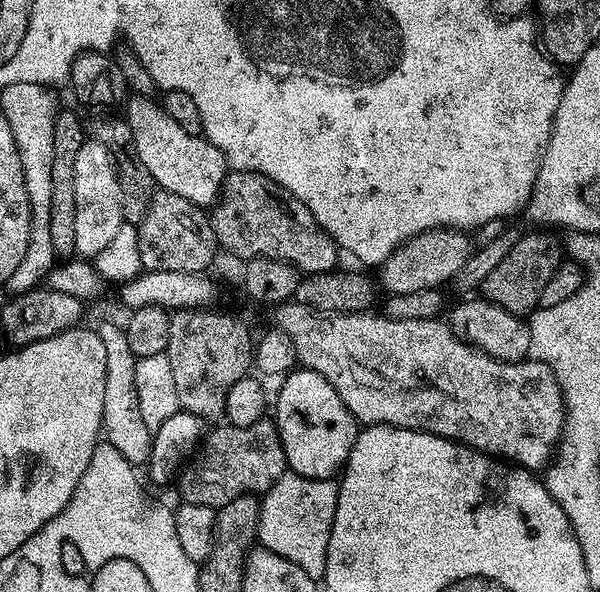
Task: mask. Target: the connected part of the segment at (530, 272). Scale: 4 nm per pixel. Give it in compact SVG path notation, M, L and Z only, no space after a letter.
M532 229L532 232L524 233L521 240L510 249L510 253L485 277L482 284L483 298L502 305L508 311L531 313L537 310L542 289L546 289L550 277L554 277L566 259L565 244L556 235L559 234L544 229Z

